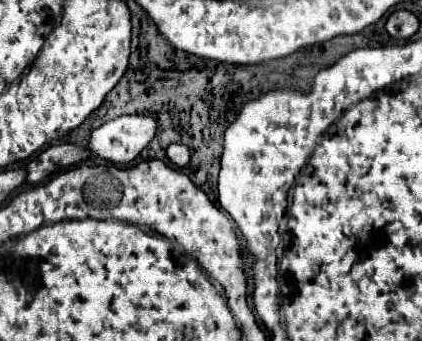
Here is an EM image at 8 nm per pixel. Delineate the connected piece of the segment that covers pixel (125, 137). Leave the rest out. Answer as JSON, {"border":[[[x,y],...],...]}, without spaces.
{"border":[[[119,116],[91,132],[87,152],[91,158],[107,160],[115,166],[133,162],[153,140],[157,122],[151,116]]]}

